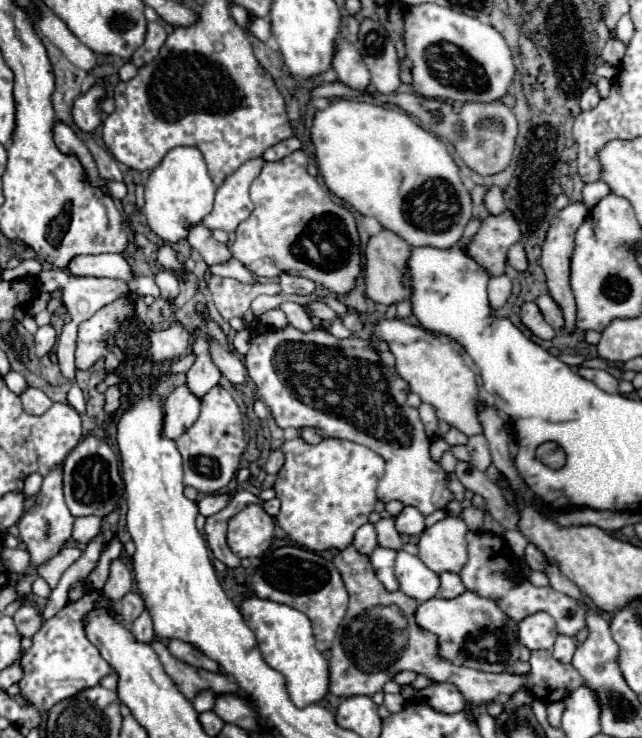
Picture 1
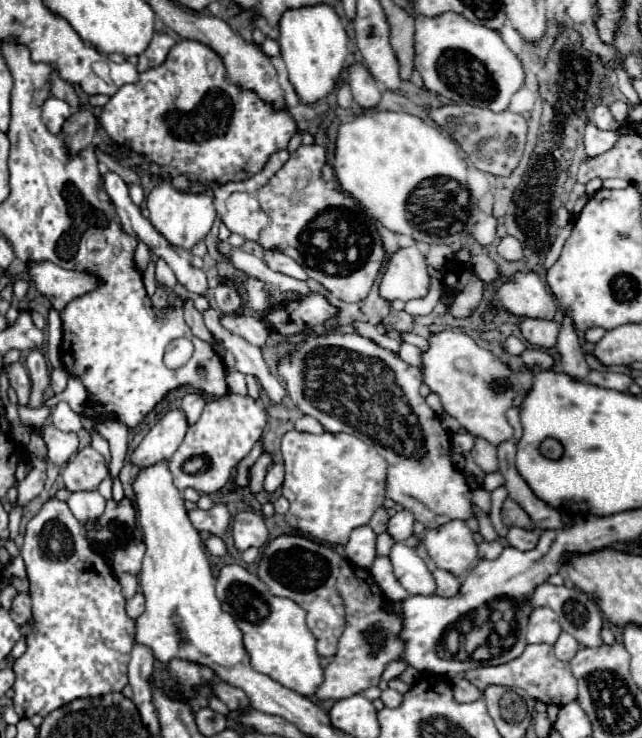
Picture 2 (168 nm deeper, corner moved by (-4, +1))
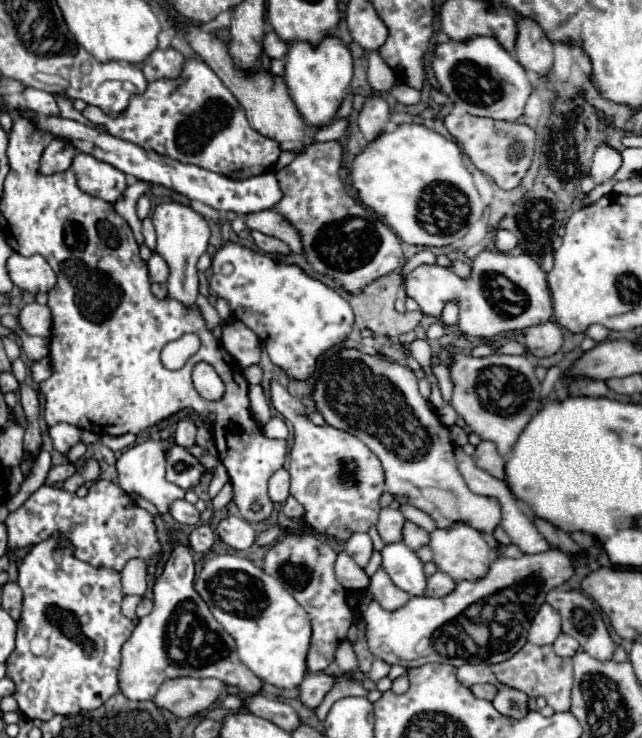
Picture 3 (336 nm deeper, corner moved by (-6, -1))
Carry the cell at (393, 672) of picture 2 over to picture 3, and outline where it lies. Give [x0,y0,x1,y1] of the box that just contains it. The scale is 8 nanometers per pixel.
[371,659,389,681]

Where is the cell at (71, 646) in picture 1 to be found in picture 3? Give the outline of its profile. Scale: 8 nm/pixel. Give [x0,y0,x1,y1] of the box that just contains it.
[7,537,133,721]

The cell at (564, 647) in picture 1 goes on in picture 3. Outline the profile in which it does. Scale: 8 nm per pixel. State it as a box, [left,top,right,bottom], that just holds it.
[553,633,579,657]

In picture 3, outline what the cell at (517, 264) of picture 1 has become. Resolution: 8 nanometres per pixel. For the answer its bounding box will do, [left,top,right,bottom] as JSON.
[495,229,517,253]

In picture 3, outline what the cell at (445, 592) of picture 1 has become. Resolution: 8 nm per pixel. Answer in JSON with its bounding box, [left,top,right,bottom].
[425,571,455,597]

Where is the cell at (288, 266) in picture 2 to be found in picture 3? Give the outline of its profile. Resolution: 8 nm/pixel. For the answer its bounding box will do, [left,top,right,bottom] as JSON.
[251,231,289,255]

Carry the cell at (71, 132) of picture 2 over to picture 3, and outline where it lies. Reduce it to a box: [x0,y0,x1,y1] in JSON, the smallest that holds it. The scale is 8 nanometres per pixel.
[39,139,77,175]

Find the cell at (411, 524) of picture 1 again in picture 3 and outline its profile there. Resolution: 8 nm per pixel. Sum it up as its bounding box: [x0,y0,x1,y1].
[377,507,405,543]

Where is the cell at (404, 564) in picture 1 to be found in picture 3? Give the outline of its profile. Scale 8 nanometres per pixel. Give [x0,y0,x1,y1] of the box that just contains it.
[381,543,427,595]

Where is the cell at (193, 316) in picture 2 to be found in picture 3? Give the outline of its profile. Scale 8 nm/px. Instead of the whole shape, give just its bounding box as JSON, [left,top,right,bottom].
[151,203,209,305]

